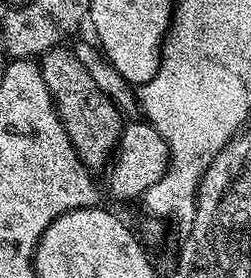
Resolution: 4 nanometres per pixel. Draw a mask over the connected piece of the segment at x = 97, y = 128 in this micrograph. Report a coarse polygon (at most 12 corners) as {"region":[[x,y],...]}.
{"region":[[53,46],[44,84],[82,163],[105,171],[124,115],[89,65]]}

